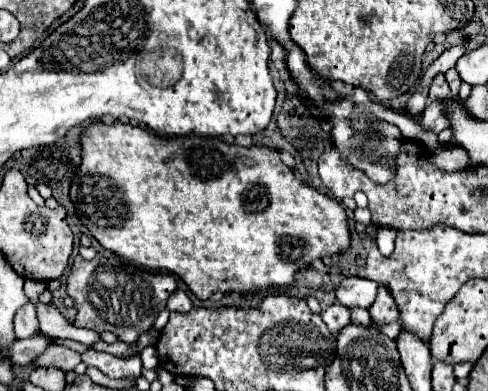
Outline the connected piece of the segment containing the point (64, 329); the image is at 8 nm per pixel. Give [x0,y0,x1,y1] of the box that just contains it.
[35,301,75,338]

